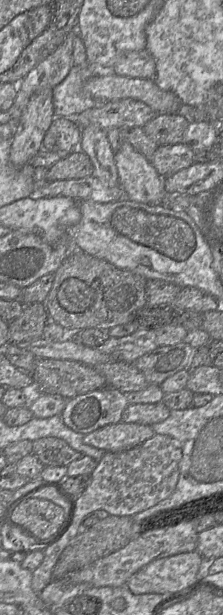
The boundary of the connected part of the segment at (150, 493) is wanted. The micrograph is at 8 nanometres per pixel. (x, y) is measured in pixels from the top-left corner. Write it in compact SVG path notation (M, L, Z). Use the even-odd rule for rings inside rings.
M155 433L142 444L119 452L106 452L91 473L91 481L78 497L74 521L60 541L44 550L42 563L32 572L32 588L41 591L51 582L52 571L63 550L82 530L86 516L104 509L115 516L132 516L169 497L175 490L180 473L182 450L170 436Z

